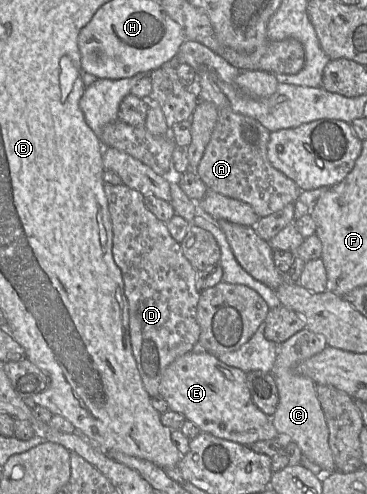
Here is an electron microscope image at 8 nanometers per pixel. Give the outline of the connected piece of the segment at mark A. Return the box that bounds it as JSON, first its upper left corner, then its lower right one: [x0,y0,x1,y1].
[186,72,302,218]

